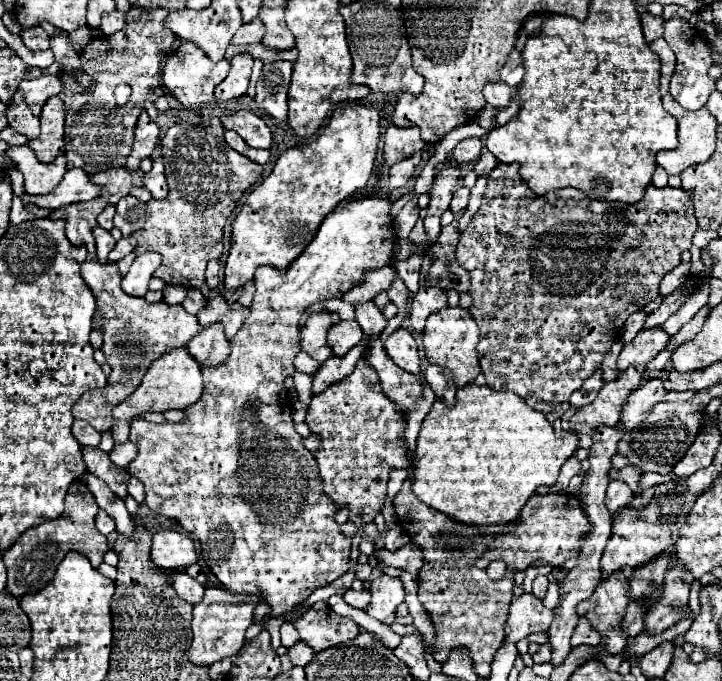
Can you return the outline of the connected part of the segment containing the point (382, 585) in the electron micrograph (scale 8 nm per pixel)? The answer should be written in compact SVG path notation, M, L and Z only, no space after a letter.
M382 573L370 583L372 601L366 607L366 613L376 617L378 621L390 625L394 623L394 609L404 601L404 585L398 577L390 577Z

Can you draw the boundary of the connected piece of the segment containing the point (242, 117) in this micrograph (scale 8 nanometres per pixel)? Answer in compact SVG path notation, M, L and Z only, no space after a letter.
M236 111L232 115L226 115L222 117L222 125L226 129L234 129L250 147L256 147L256 149L272 147L270 127L250 111Z

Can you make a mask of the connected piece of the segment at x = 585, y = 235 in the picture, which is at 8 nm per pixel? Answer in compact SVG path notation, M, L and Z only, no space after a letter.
M504 163L496 169L510 169L510 177L508 179L488 177L482 205L480 205L478 213L472 217L468 229L460 235L460 241L456 247L456 259L460 261L460 265L464 269L470 271L472 285L468 289L468 293L472 297L472 307L468 311L472 313L472 317L476 317L478 327L480 327L478 353L480 353L482 371L486 375L486 385L494 391L512 391L512 393L524 397L524 401L528 401L528 405L532 405L532 409L550 413L556 405L568 401L570 395L574 391L578 391L582 387L582 383L602 365L602 359L610 351L612 341L620 337L622 325L628 319L628 315L638 311L640 307L644 307L648 301L652 301L658 295L658 285L660 285L662 277L680 263L682 251L690 249L692 235L698 229L698 225L696 225L692 201L684 193L684 189L672 189L672 187L658 189L654 185L648 185L644 197L638 203L630 205L630 203L620 203L620 201L594 201L576 189L560 189L560 191L548 191L546 195L536 195L522 181L522 177L518 173L518 169L520 169L518 163L510 163L510 165Z

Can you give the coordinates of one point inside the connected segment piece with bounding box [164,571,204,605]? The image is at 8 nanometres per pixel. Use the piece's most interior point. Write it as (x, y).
(189, 589)

